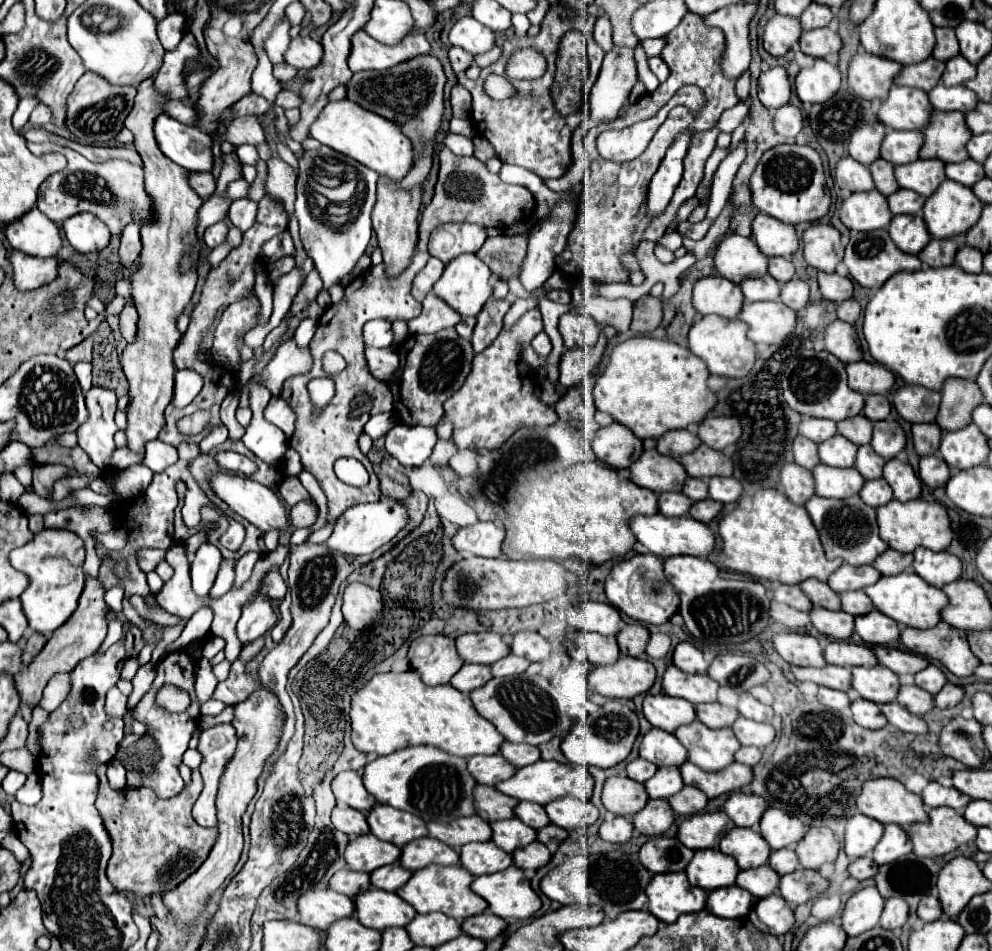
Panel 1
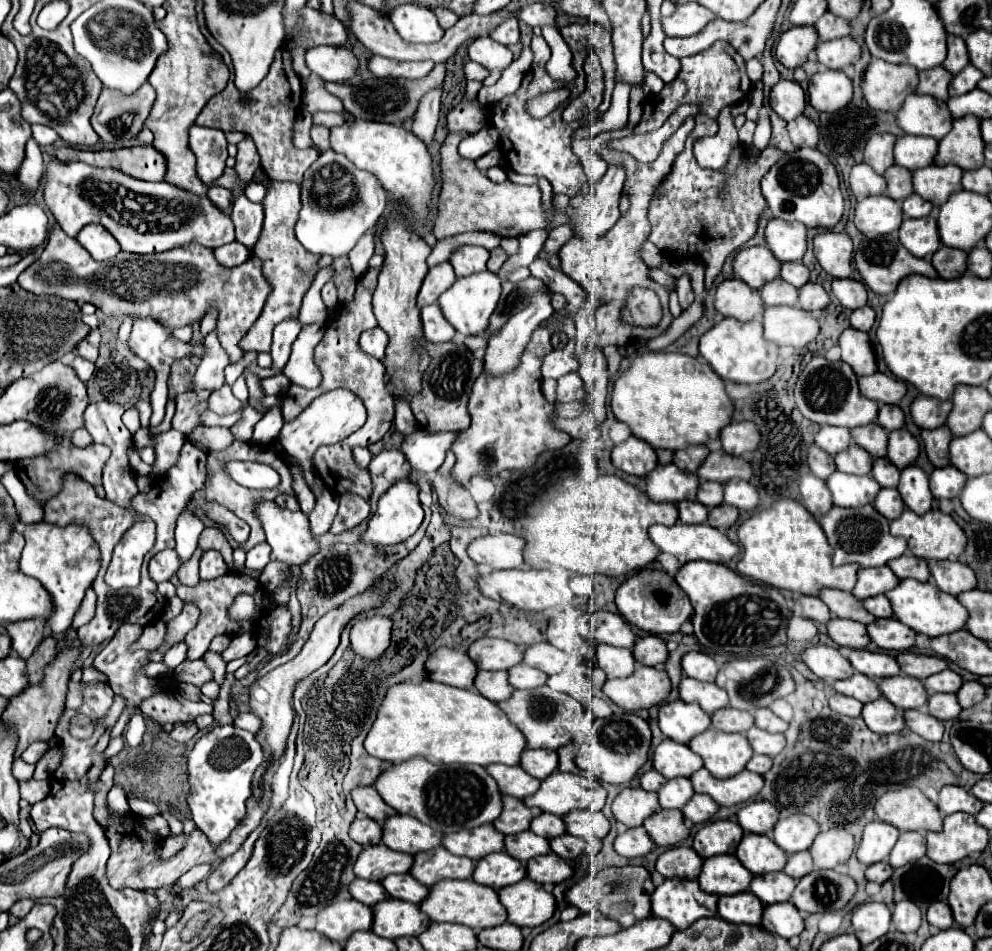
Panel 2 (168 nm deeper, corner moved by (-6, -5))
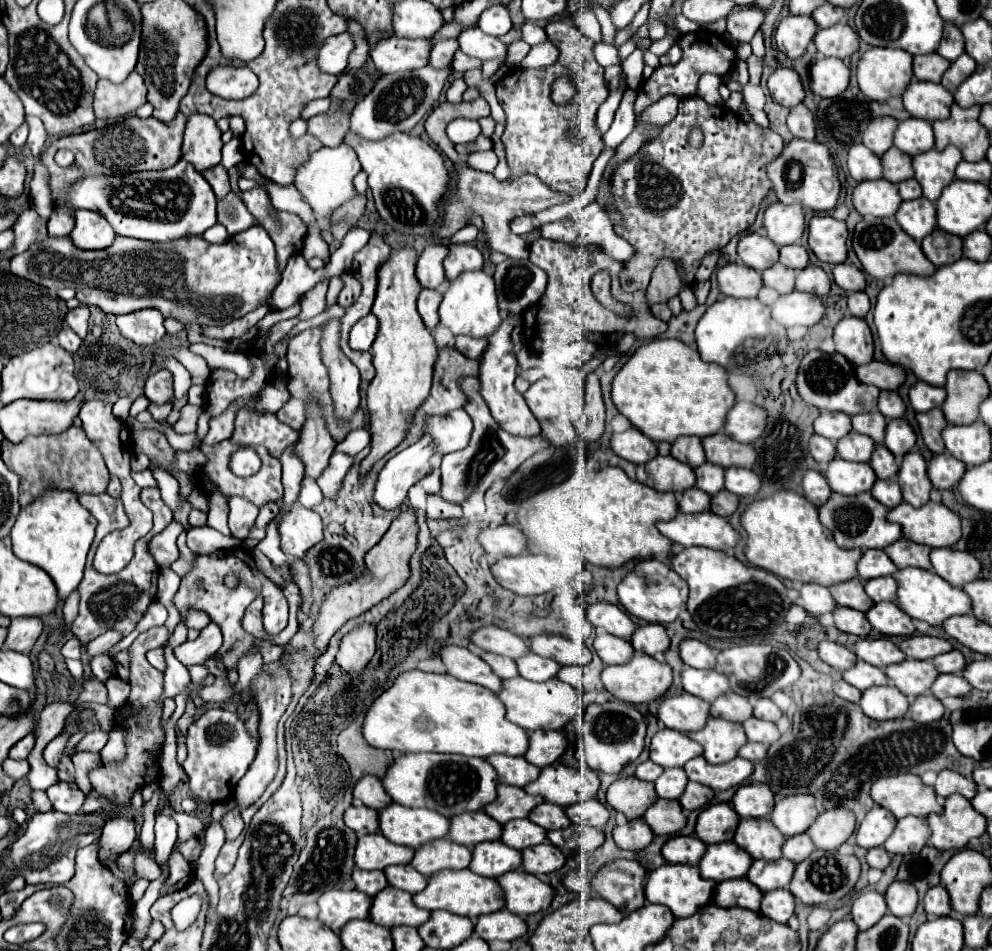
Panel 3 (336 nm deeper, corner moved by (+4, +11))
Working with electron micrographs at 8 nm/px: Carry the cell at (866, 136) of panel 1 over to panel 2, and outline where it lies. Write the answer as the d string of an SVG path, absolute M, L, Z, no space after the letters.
M894 134L872 136L864 150L864 162L870 164L878 174L884 174L884 170L894 164L894 154L892 154L894 142L896 142Z

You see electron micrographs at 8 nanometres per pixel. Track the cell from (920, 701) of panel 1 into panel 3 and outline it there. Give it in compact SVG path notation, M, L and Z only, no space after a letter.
M938 674L936 682L930 688L930 692L938 700L944 700L946 696L964 696L970 690L972 690L972 686L960 674Z

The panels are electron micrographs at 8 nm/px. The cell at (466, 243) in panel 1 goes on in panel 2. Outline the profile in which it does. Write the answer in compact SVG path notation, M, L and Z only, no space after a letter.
M462 246L450 258L450 264L454 266L458 278L470 276L474 272L484 272L486 262L488 262L488 250L480 246Z

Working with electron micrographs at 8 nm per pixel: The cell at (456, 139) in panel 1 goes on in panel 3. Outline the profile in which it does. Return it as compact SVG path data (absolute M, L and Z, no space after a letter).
M456 118L448 124L446 128L448 138L454 144L466 144L474 141L480 134L480 124L478 120L470 120L470 118Z

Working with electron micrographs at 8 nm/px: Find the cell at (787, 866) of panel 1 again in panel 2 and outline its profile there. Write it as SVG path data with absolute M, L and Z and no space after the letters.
M798 852L798 854L790 854L788 862L784 866L784 872L790 874L794 880L800 880L802 876L810 874L814 870L814 862L810 852Z

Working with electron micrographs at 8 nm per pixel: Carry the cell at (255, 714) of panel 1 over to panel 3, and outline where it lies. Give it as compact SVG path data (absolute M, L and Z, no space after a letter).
M410 508L408 512L400 514L394 522L392 528L384 534L384 538L380 540L380 544L376 544L376 548L372 548L366 554L366 572L362 576L358 576L356 580L348 582L348 584L340 584L336 588L332 588L322 604L320 610L316 614L314 626L312 626L312 638L314 638L314 646L318 652L324 652L328 646L328 640L332 638L332 634L350 618L356 618L360 614L364 614L366 610L370 610L374 604L378 604L380 600L388 598L392 592L396 592L410 576L410 568L408 568L408 560L416 550L416 516L414 510Z

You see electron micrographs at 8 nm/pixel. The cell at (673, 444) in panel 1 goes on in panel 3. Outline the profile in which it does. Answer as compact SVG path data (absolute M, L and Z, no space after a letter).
M680 436L680 438L672 444L670 454L672 454L676 460L680 460L680 462L690 464L692 468L698 468L700 464L706 462L704 450L702 450L702 440L696 438L696 436Z

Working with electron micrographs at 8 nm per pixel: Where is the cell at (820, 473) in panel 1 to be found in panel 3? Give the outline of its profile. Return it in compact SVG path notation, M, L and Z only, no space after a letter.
M838 456L828 464L828 470L824 476L826 476L832 492L848 494L848 496L870 490L872 484L876 482L876 474L872 472L870 464L846 462Z

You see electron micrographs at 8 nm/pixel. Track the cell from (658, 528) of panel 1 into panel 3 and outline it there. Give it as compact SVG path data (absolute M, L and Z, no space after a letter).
M678 512L672 520L656 522L656 528L668 540L682 546L708 546L714 550L724 550L732 548L740 540L740 534L728 524L728 520L712 512Z

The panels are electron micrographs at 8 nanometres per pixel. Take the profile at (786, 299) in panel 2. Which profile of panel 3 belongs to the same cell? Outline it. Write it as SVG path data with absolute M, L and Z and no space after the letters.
M774 264L762 272L764 286L774 288L778 294L788 294L794 290L794 270L784 268L782 264Z

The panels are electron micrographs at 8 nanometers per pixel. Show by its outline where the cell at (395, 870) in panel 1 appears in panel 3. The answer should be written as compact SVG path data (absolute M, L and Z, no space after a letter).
M410 864L388 866L384 870L384 874L386 874L390 886L400 888L400 890L406 890L410 894L418 894L428 884L428 878L424 874L420 874L420 872L416 872Z

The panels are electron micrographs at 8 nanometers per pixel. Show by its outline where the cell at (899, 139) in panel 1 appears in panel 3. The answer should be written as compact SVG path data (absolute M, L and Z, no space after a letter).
M908 118L900 122L894 132L894 146L908 156L928 152L934 146L932 124L926 120L916 120L916 118Z

